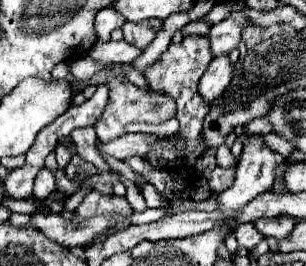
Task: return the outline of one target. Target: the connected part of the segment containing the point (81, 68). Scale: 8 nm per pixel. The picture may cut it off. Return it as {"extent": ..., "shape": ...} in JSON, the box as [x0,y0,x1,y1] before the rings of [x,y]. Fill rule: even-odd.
{"extent":[70,57,110,81],"shape":[[[80,57],[78,61],[72,61],[70,65],[70,73],[74,79],[78,81],[86,81],[92,77],[92,73],[104,69],[104,67],[110,67],[110,65],[102,65],[102,63],[92,63],[88,57]]]}

